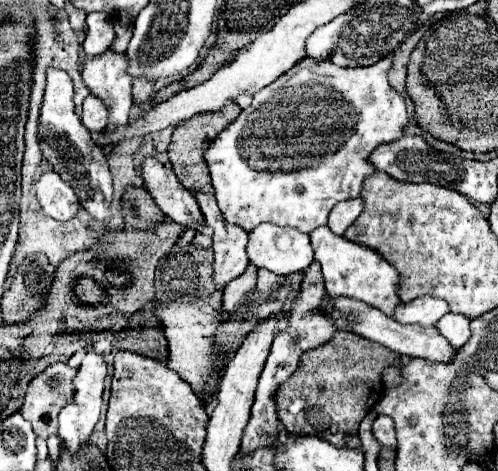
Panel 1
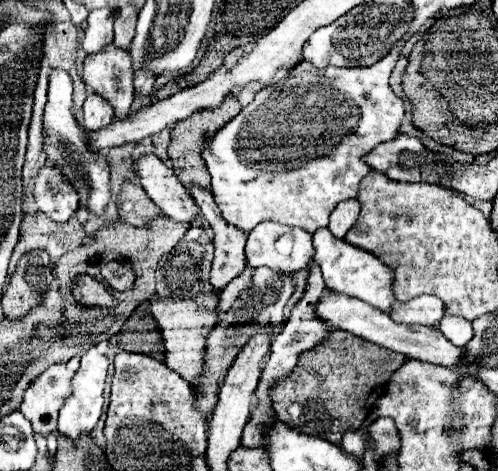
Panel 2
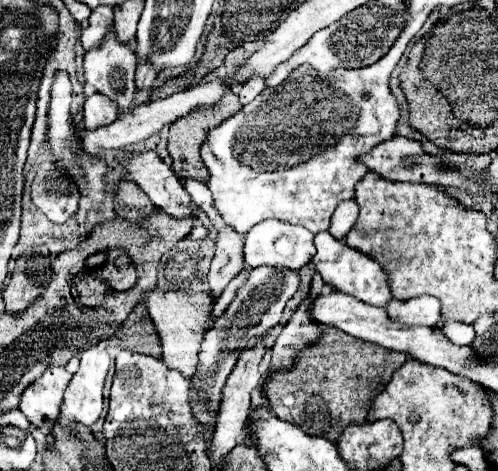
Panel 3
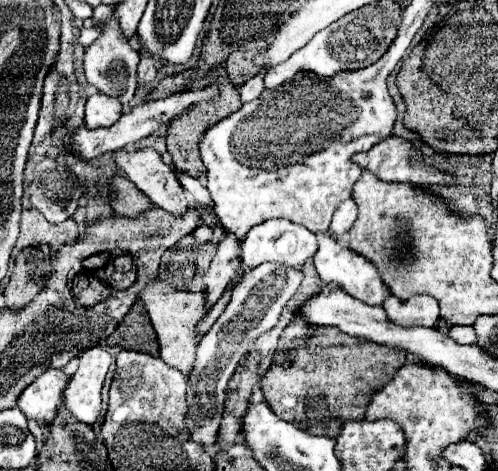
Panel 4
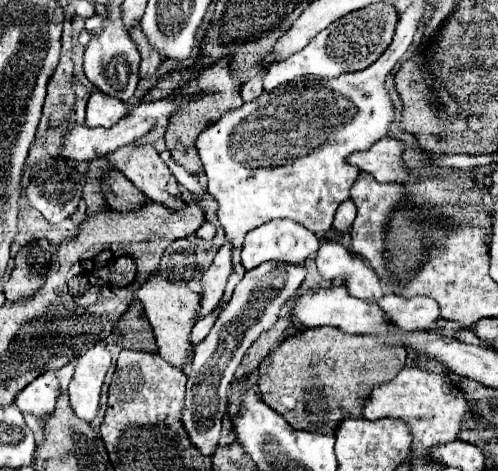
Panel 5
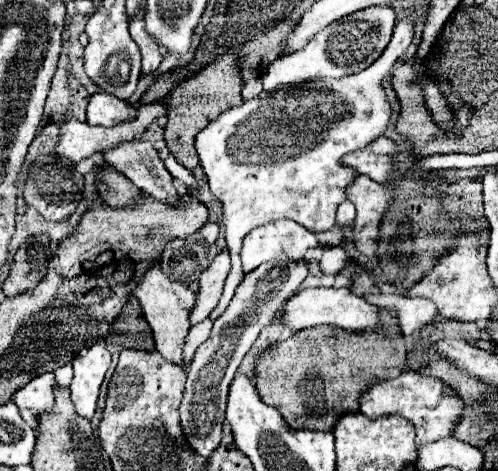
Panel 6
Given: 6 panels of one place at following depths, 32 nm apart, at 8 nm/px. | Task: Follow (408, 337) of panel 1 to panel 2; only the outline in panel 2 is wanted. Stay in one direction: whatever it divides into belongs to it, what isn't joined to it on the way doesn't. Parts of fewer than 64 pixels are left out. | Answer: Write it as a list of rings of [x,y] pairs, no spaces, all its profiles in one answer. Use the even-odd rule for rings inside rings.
[[[324,292],[318,306],[316,306],[316,314],[318,318],[326,320],[332,324],[332,328],[340,328],[340,330],[346,330],[354,336],[360,336],[368,342],[374,342],[374,344],[380,344],[388,350],[394,350],[394,352],[400,352],[408,358],[418,358],[418,360],[424,360],[424,362],[430,362],[430,364],[442,364],[442,366],[456,366],[464,348],[458,348],[454,344],[450,344],[442,332],[434,326],[406,326],[406,324],[398,324],[394,322],[386,312],[370,306],[370,304],[364,304],[362,300],[356,300],[356,298],[348,298],[344,294],[332,294],[332,292]]]

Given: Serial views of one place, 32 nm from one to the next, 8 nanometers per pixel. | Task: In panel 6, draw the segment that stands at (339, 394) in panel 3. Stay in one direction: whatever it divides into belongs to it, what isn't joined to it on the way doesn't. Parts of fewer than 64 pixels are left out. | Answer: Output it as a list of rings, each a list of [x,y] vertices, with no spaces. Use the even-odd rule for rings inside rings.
[[[380,310],[380,324],[382,324],[382,332],[358,332],[358,334],[340,330],[336,326],[308,328],[296,332],[284,342],[274,344],[272,348],[268,348],[258,356],[258,364],[256,364],[256,388],[262,402],[274,406],[284,416],[286,424],[294,430],[306,428],[306,430],[332,432],[336,422],[344,414],[358,412],[360,396],[368,392],[372,384],[396,378],[406,366],[406,344],[400,340],[398,320],[390,312]]]

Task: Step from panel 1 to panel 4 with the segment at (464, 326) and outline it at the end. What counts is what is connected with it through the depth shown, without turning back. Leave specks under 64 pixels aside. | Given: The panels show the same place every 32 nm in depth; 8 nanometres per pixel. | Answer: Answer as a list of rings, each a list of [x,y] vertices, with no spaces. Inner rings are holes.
[[[452,324],[448,328],[448,336],[452,340],[456,340],[458,344],[474,344],[476,342],[476,334],[474,334],[474,328],[472,326],[458,326],[458,324]]]

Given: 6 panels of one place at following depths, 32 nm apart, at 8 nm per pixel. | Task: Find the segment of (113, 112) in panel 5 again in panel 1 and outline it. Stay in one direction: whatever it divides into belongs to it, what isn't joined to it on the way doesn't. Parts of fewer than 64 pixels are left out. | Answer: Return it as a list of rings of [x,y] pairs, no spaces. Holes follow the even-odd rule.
[[[92,94],[84,100],[82,124],[90,130],[90,134],[94,134],[94,138],[96,138],[96,132],[102,132],[106,128],[106,124],[108,124],[108,110],[106,110],[106,106]]]

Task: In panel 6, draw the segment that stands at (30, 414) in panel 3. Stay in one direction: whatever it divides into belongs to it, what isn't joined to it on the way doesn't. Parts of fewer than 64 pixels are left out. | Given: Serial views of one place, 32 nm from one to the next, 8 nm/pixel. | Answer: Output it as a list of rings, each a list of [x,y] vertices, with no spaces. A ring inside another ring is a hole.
[[[54,372],[36,376],[34,380],[30,380],[24,388],[20,388],[14,394],[12,402],[18,408],[28,408],[28,410],[32,410],[38,416],[40,412],[52,410],[52,404],[54,404],[54,386],[56,386]]]

